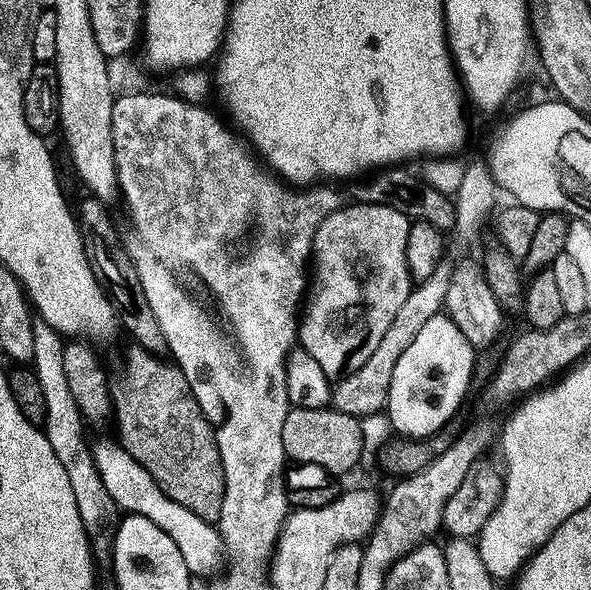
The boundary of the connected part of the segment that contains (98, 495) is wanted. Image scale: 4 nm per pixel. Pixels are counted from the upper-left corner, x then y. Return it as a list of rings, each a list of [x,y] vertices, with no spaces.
[[[40,318],[33,320],[32,332],[33,354],[30,363],[37,374],[37,382],[41,382],[47,411],[47,417],[43,419],[41,430],[47,435],[49,446],[53,446],[53,454],[57,454],[57,462],[61,462],[61,466],[65,466],[65,474],[69,474],[69,486],[73,486],[73,498],[77,502],[79,517],[94,551],[103,552],[103,554],[110,553],[113,547],[113,533],[117,527],[117,517],[120,515],[121,509],[106,490],[101,480],[101,474],[94,465],[88,439],[83,438],[85,419],[79,412],[72,391],[69,390],[69,382],[65,382],[64,337]]]

